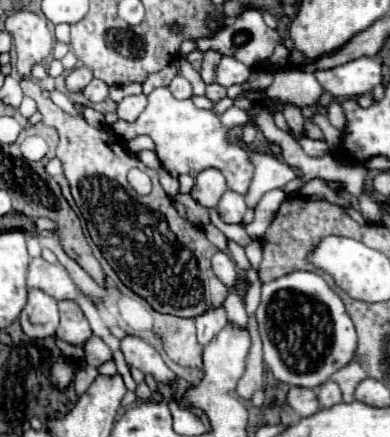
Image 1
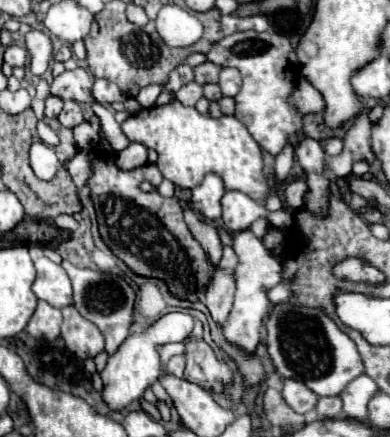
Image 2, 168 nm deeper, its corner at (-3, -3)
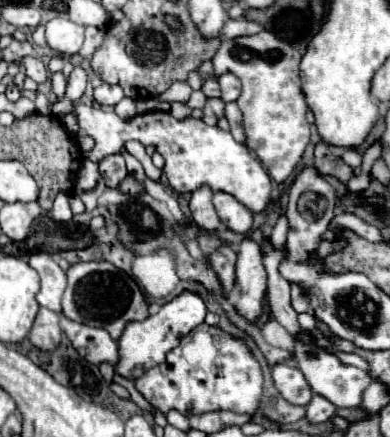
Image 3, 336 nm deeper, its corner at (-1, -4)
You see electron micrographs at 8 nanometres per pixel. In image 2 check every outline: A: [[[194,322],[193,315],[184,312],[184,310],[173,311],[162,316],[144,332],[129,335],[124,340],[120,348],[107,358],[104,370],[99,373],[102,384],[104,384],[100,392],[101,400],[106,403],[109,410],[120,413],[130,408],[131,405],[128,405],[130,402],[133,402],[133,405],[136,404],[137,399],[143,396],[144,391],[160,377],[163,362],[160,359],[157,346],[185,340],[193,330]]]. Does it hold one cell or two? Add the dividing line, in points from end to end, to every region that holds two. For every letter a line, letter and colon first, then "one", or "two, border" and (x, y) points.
A: one

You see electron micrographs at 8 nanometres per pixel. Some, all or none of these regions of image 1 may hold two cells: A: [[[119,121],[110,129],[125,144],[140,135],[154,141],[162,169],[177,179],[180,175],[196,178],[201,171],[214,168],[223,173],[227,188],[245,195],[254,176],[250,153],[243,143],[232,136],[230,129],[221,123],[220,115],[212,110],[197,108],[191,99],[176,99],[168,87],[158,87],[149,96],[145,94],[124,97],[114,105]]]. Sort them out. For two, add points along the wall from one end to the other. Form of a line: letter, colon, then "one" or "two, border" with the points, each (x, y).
A: two, border (148, 96), (144, 108), (132, 121), (119, 119)

